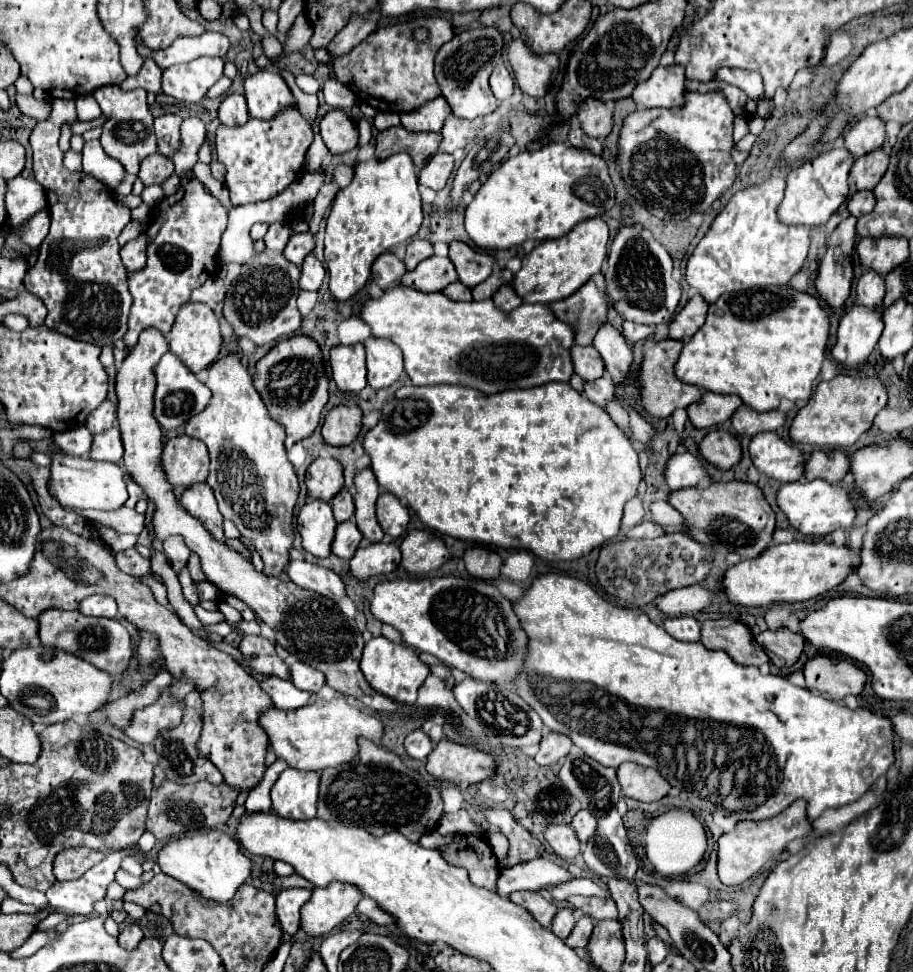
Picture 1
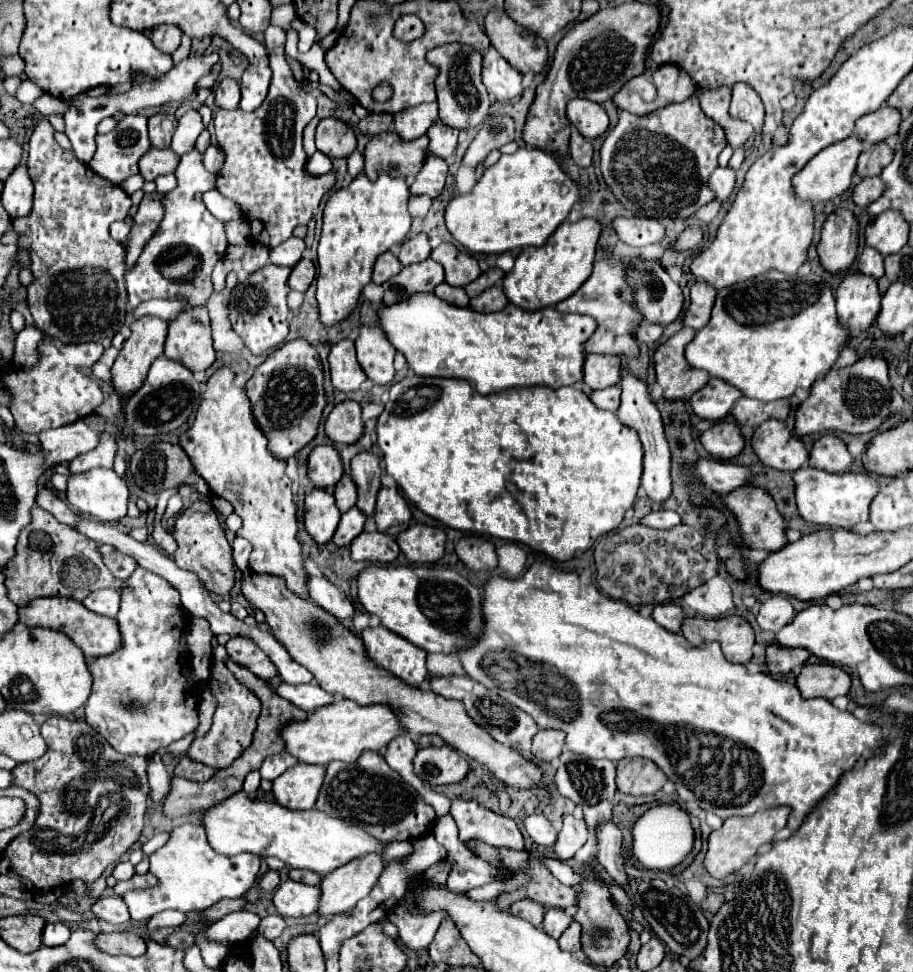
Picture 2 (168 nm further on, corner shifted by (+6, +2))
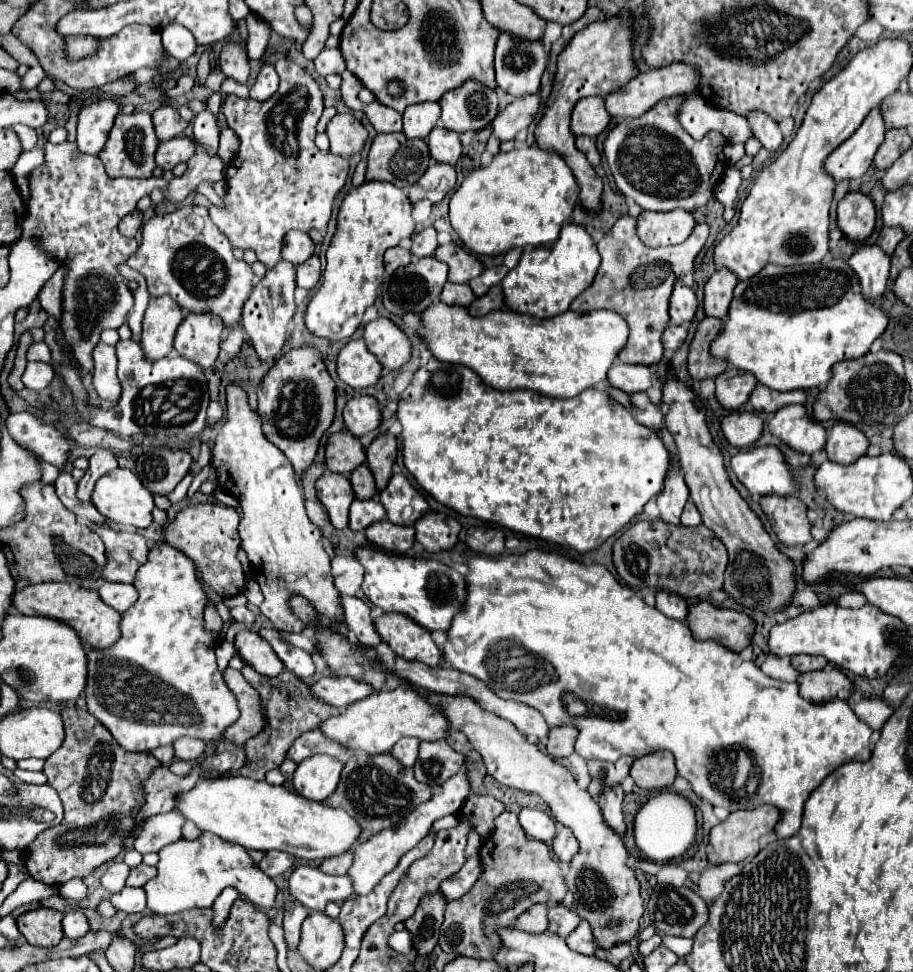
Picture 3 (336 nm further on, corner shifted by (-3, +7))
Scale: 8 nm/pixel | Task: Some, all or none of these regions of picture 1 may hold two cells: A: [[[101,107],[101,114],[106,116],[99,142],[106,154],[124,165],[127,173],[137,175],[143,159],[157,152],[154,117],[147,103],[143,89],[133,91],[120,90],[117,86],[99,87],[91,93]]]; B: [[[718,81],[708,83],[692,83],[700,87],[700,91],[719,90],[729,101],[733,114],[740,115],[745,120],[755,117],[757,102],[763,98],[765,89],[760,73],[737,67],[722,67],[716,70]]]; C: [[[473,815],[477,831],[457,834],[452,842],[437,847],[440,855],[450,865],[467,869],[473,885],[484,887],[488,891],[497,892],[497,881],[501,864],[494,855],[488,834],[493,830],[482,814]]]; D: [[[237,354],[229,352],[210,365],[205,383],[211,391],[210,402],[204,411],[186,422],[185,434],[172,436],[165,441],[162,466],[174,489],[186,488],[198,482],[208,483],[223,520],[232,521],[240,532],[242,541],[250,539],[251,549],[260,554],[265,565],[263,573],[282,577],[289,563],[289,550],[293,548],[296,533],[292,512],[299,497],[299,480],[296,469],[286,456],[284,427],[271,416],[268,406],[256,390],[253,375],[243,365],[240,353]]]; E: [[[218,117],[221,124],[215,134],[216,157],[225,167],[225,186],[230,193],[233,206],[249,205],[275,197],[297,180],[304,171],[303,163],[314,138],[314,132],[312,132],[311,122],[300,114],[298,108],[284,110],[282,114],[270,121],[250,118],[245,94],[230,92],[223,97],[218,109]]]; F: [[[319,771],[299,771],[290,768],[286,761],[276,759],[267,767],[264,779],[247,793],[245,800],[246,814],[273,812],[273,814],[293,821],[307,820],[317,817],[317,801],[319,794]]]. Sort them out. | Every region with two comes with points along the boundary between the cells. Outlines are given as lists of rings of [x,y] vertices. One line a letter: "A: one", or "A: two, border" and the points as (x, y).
A: one
B: two, border (718, 81), (723, 80), (739, 87), (756, 102)
C: one
D: two, border (185, 434), (198, 438), (207, 449), (208, 472), (205, 478), (206, 481)
E: two, border (251, 118), (240, 126), (232, 127), (221, 124)
F: two, border (288, 766), (278, 774), (272, 783), (270, 790), (271, 811)

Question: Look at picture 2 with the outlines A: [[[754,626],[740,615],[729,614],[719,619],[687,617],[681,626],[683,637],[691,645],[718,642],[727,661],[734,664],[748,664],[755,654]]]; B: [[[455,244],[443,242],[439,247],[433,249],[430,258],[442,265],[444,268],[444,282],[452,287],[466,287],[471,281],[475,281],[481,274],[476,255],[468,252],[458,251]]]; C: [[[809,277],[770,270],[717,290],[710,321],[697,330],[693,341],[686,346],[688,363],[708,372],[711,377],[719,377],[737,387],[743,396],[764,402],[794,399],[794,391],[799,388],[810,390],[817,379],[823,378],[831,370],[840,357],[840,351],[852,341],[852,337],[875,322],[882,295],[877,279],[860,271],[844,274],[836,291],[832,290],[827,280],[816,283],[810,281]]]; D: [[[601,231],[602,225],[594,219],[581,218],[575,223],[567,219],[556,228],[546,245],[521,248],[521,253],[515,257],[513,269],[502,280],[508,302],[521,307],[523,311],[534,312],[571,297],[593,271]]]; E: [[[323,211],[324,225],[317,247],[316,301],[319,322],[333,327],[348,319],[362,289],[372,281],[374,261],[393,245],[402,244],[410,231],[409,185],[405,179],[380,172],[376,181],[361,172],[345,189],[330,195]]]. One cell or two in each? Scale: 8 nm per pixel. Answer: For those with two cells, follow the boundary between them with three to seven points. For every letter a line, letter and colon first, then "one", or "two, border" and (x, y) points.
A: one
B: one
C: two, border (835, 291), (834, 300), (837, 317), (852, 336)
D: one
E: one

